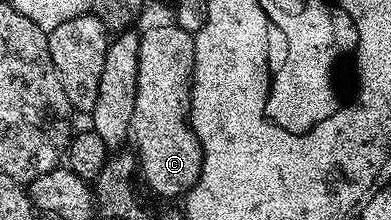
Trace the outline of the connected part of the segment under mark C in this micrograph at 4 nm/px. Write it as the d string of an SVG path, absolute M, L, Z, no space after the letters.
M175 23L157 25L141 33L139 79L131 141L141 163L146 186L161 197L184 198L195 187L203 167L203 151L189 123L189 104L193 98L195 71L194 34Z

